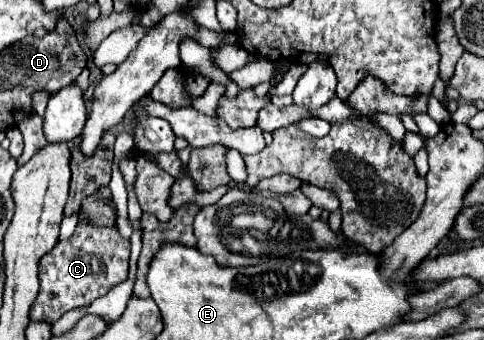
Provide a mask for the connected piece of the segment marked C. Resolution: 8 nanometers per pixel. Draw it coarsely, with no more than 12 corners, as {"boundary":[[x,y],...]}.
{"boundary":[[81,221],[39,261],[31,319],[55,323],[127,279],[129,241]]}

